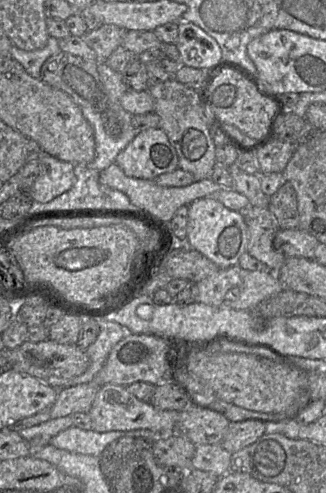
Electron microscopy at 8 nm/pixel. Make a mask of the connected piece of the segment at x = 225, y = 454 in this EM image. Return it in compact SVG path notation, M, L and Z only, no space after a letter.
M220 444L195 445L190 468L221 477L229 471L230 459L231 453Z

